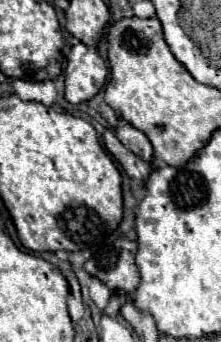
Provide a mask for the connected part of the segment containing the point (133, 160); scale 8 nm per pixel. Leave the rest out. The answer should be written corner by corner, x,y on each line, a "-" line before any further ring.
107,129
107,131
105,131
103,143
105,143
107,151
109,151
109,153
119,161
119,165
125,169
125,173
129,175
131,181
139,181
139,183
145,183
145,181
147,181
153,165
151,165
149,161
141,159
139,155
135,155
133,151
125,149
125,147
121,145
121,141
115,137
113,129

